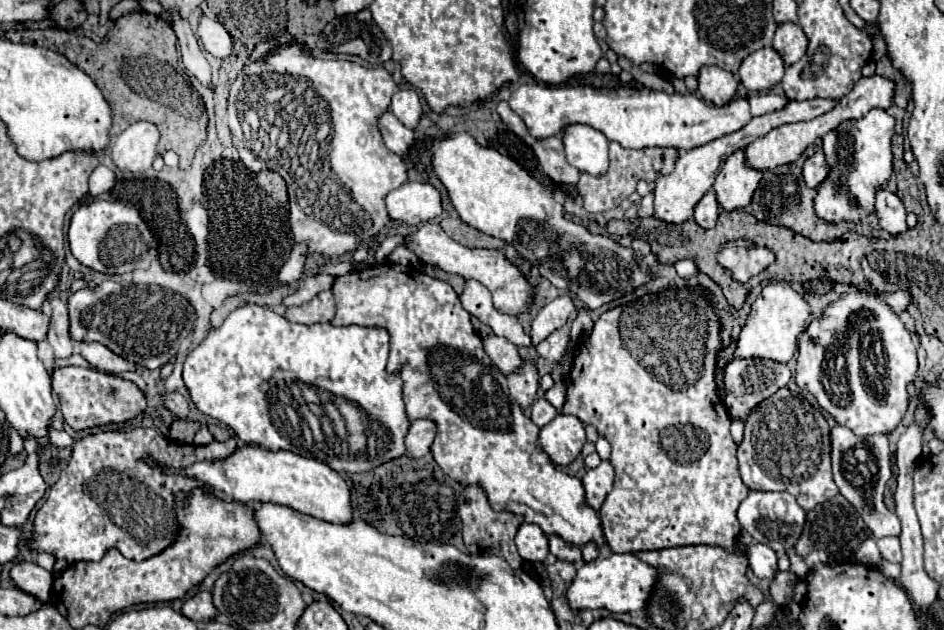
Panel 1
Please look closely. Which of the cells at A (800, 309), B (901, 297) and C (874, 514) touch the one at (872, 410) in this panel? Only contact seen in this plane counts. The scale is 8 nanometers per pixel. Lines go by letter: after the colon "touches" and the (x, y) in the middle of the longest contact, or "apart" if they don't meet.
A: touches (796, 348)
B: touches (892, 307)
C: touches (861, 435)

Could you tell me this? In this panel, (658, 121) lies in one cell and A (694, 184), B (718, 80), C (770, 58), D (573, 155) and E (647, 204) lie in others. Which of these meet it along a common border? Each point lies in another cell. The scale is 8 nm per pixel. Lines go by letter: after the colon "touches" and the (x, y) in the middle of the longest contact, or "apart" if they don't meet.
A: touches (735, 130)
B: touches (713, 103)
C: touches (758, 91)
D: touches (589, 126)
E: apart

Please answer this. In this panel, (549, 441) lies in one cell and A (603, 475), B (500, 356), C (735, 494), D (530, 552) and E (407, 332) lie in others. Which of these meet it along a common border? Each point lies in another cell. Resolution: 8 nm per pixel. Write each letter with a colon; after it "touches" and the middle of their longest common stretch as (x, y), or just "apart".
A: apart
B: apart
C: touches (575, 416)
D: apart
E: touches (543, 450)

